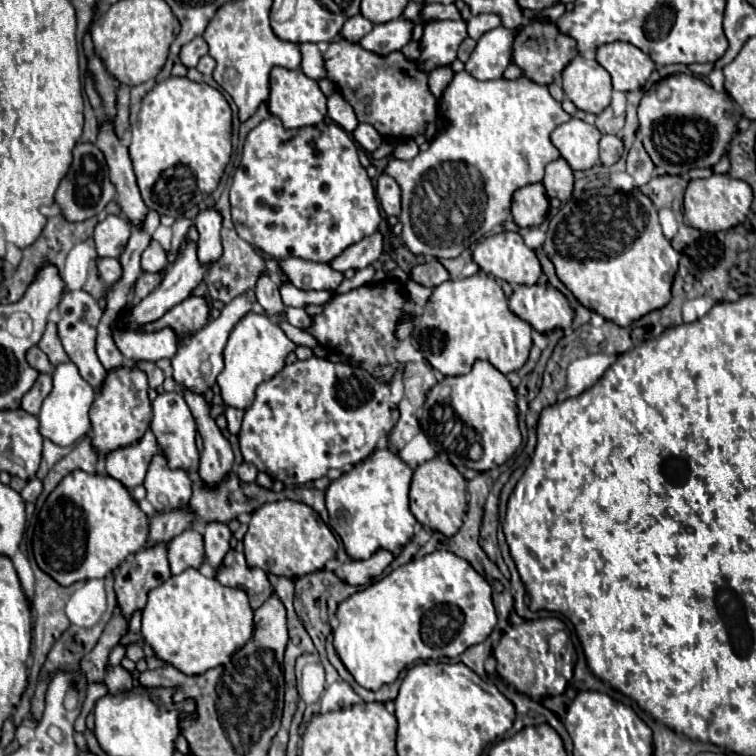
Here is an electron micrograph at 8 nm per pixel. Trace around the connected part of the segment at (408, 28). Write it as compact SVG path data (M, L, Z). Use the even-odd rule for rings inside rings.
M404 19L388 21L382 25L374 25L374 29L364 35L358 45L366 51L378 53L378 55L390 55L394 51L400 51L412 37L412 23Z

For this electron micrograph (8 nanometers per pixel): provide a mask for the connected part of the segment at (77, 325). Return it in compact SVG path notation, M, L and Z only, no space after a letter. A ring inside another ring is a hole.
M66 291L58 309L60 309L58 333L62 339L64 351L68 353L70 361L78 367L80 375L92 385L92 389L96 393L100 393L102 385L106 381L106 369L102 367L102 363L96 357L96 327L102 317L102 309L100 309L98 301L92 295L88 295L86 291Z

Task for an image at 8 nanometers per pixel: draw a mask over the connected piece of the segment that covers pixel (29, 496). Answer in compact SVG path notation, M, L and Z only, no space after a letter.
M34 477L34 479L30 479L28 485L20 491L20 495L22 495L24 501L32 501L32 503L34 503L34 501L38 499L38 495L42 493L42 489L44 489L44 487L42 487L42 481Z

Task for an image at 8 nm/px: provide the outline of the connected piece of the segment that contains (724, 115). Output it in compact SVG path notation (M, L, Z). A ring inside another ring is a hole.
M676 73L658 81L638 107L640 135L658 175L684 175L694 167L714 167L736 133L736 107L728 93L716 91L696 75Z

